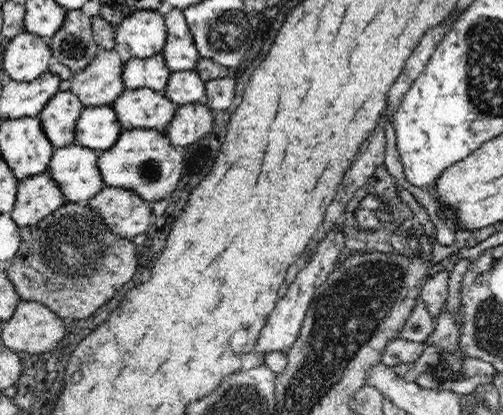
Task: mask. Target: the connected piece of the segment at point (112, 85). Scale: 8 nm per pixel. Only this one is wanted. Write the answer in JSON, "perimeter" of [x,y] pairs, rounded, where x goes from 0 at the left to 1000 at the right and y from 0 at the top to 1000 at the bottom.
{"perimeter":[[[197,120],[175,161],[139,190],[145,224],[167,260],[225,253],[250,214],[247,149],[225,120]]]}

